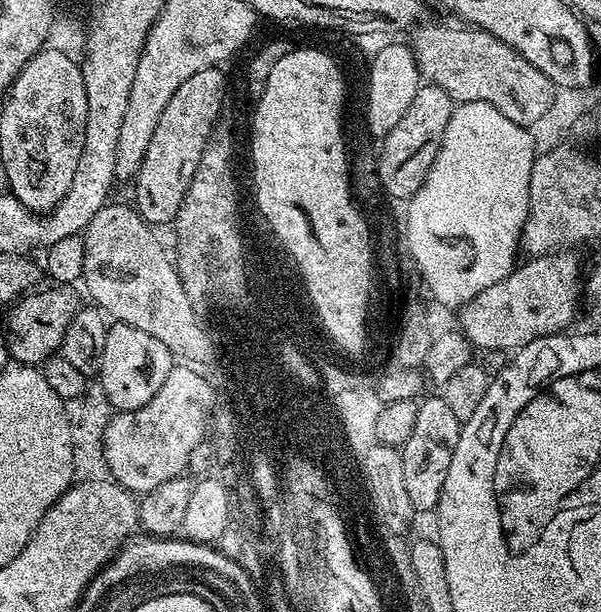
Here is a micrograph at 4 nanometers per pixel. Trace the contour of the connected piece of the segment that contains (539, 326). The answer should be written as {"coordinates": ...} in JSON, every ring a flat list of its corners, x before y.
{"coordinates":[[559,250,549,252,548,255,533,255,525,259,524,265,521,263,513,267,512,273,506,278,494,282,494,286,486,286,486,290,482,290,459,309,459,327,464,337,471,342,473,349,519,350,543,336,563,333,567,329,564,327,576,316,576,300,578,304,578,297,582,292,582,272,580,276,580,264,576,261,575,254,577,253,572,250]]}

